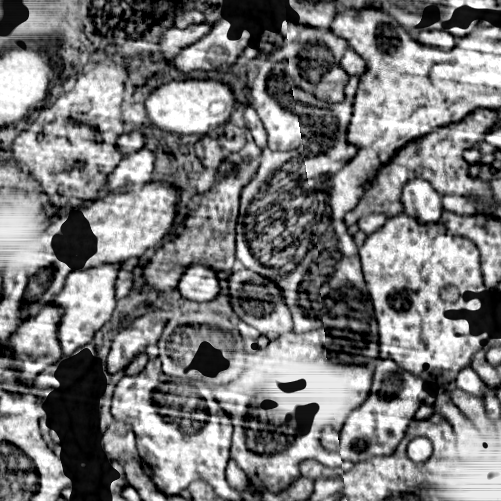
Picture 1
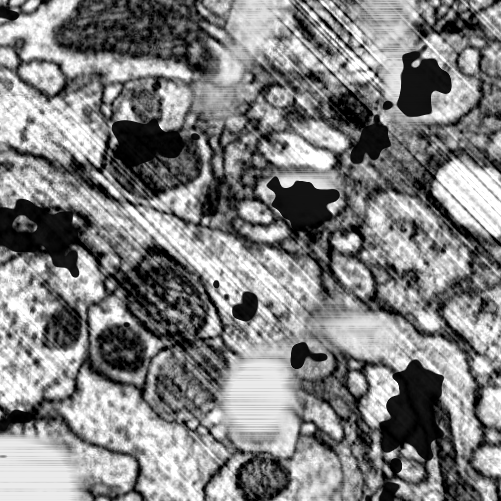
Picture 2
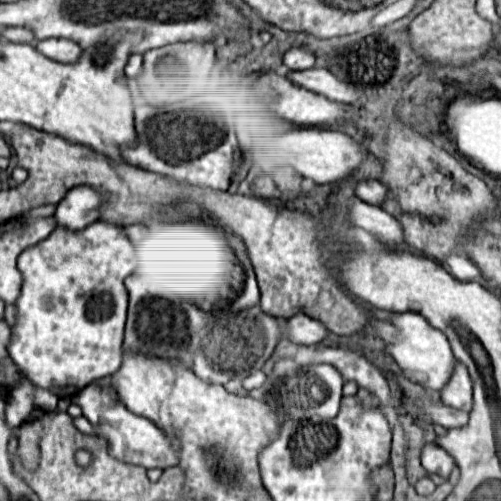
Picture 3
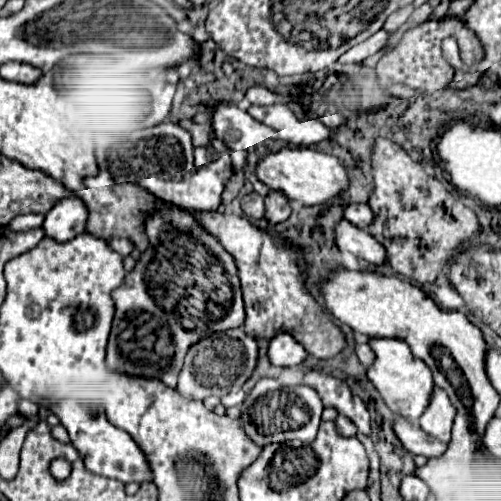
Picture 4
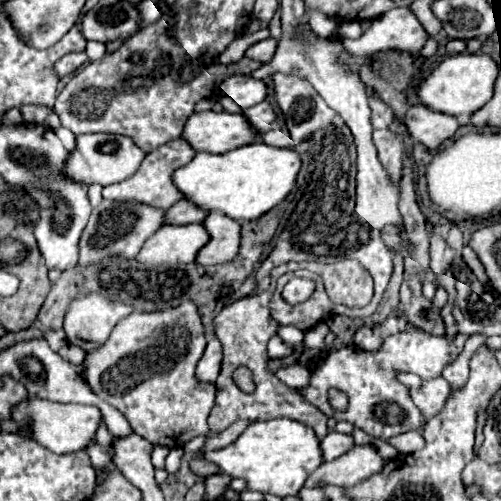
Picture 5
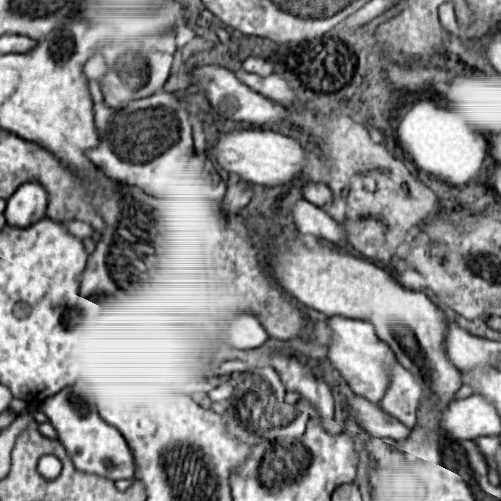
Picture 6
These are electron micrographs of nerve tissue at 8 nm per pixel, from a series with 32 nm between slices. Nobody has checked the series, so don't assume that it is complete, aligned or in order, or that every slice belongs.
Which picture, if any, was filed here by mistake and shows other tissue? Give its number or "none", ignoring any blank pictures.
5

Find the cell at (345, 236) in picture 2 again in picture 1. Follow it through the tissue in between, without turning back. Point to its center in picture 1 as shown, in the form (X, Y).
(127, 144)

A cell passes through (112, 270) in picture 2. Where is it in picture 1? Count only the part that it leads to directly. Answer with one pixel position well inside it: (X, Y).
(369, 224)

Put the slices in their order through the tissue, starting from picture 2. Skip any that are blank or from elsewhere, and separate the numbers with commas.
2, 3, 4, 6, 1

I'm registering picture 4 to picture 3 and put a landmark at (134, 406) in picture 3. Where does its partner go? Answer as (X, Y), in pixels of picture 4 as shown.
(114, 419)

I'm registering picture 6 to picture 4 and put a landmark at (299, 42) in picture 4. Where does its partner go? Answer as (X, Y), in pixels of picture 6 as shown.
(295, 10)

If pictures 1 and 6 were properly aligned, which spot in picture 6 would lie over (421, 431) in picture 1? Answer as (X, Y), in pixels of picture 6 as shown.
(47, 449)

